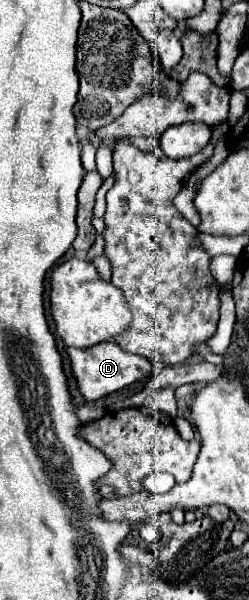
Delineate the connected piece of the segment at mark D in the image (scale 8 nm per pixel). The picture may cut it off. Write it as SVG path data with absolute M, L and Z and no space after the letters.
M113 340L99 342L91 348L67 348L67 354L69 354L73 376L77 380L77 388L87 402L99 400L99 398L103 398L111 392L117 392L141 378L149 378L153 372L153 364L147 358L121 350L119 344Z

